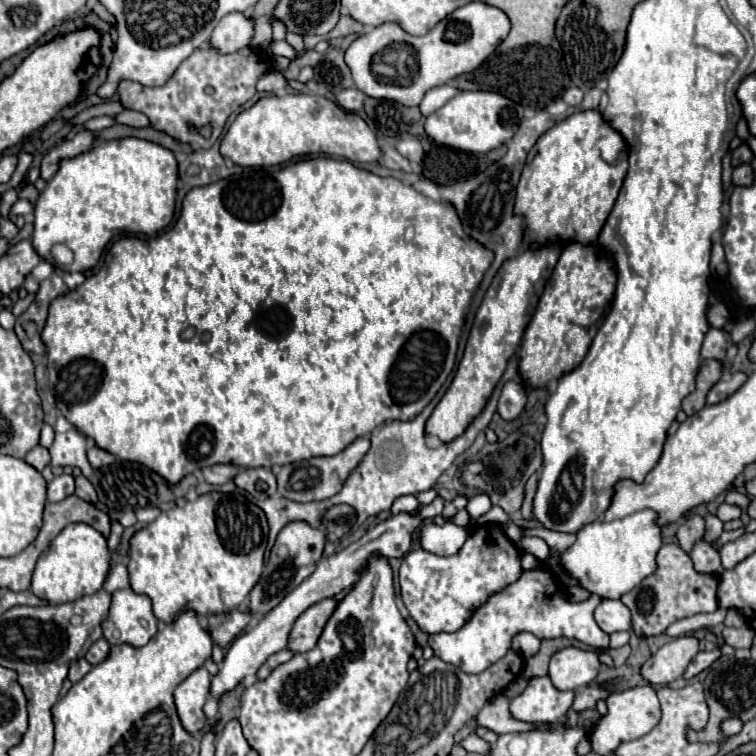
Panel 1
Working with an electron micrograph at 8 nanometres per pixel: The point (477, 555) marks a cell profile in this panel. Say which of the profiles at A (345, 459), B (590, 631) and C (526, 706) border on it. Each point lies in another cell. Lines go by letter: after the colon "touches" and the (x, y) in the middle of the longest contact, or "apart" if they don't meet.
A: apart
B: touches (478, 608)
C: apart

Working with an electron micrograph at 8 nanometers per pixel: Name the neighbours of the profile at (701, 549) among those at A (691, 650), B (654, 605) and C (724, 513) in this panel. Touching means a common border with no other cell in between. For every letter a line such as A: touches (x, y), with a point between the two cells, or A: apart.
A: apart
B: touches (697, 570)
C: apart

